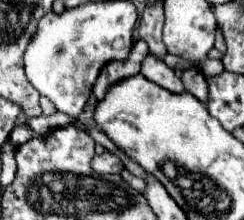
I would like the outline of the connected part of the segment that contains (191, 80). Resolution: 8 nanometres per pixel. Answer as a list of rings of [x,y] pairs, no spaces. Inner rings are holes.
[[[196,69],[184,71],[182,73],[182,83],[184,83],[188,93],[198,97],[200,101],[208,101],[208,83],[206,83],[206,79],[200,71],[196,71]]]

